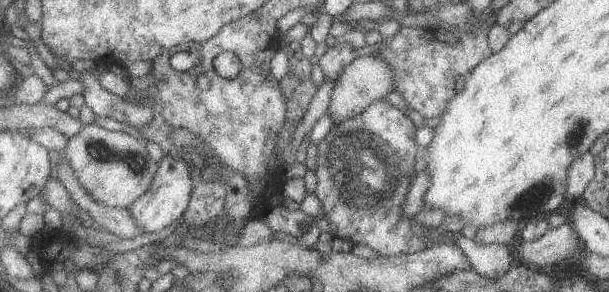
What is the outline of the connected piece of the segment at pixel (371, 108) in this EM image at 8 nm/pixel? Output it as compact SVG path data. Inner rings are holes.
M381 99L381 100L377 100L376 102L370 103L366 108L363 108L363 111L360 111L359 113L355 114L353 117L341 120L340 122L337 122L336 124L334 124L334 126L328 131L328 133L323 137L323 139L321 139L316 144L316 148L317 148L316 149L316 167L314 172L315 172L315 177L317 180L317 185L315 185L314 194L318 197L318 200L320 201L322 211L323 211L322 215L324 216L323 218L325 218L329 223L331 223L331 225L335 226L335 234L333 237L339 237L341 239L349 239L349 241L351 241L351 243L353 244L363 243L367 245L367 247L371 248L376 254L376 256L395 257L395 256L402 256L405 254L412 254L413 252L418 252L418 251L424 250L425 248L429 248L437 242L430 243L429 245L427 245L427 241L429 242L428 237L430 238L430 236L432 236L433 234L437 234L437 239L439 239L444 234L444 231L441 230L440 226L438 226L437 229L435 229L433 227L424 226L423 224L420 224L420 223L415 224L415 222L411 218L408 218L407 216L404 216L402 214L402 205L404 204L407 191L410 188L409 185L411 185L409 181L412 181L414 177L416 176L416 174L414 174L413 172L412 165L415 161L415 156L418 153L420 153L420 150L421 150L420 147L415 144L415 140L413 140L413 136L416 130L417 130L416 127L413 126L413 123L404 114L404 112L400 111L399 109L395 108L393 105L389 104L389 102L386 102L385 99Z

